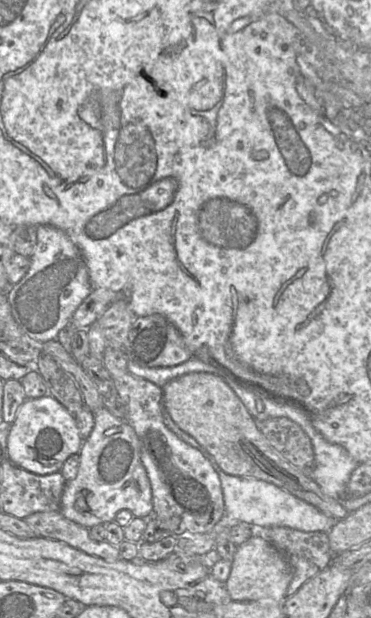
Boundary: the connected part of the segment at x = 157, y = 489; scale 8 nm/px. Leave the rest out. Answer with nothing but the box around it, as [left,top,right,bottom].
[113,372,226,536]

